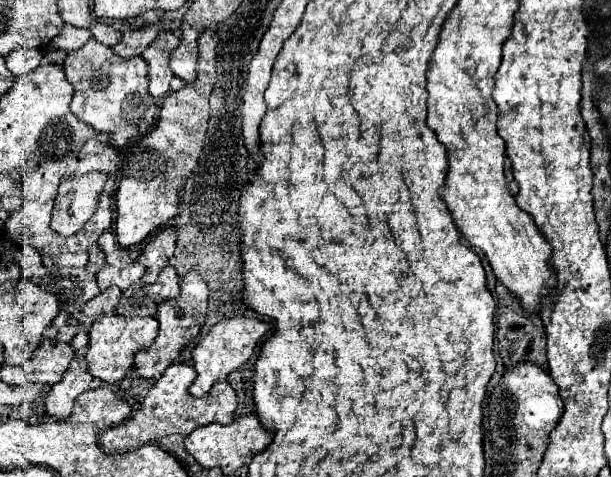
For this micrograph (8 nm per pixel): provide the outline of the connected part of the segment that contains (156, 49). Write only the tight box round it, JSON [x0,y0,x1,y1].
[142,30,180,98]

